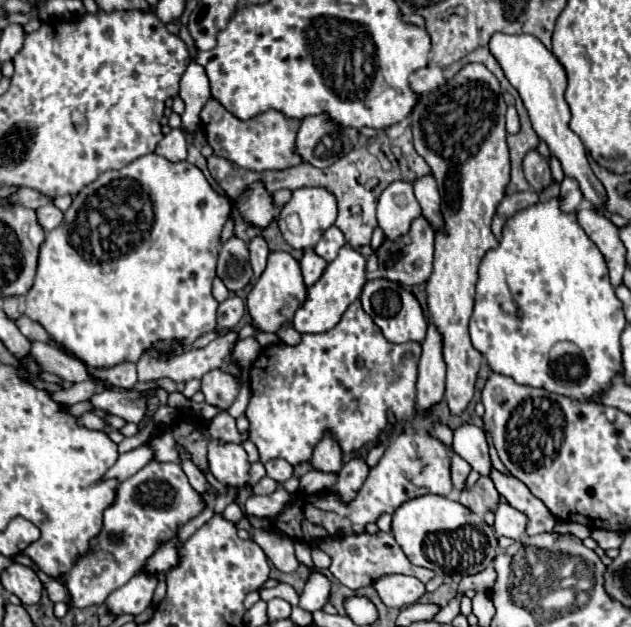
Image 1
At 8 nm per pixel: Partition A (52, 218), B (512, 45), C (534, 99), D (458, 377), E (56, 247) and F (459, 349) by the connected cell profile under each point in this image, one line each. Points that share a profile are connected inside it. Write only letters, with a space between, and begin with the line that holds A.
A
B C
D F
E

